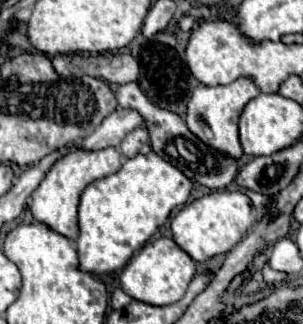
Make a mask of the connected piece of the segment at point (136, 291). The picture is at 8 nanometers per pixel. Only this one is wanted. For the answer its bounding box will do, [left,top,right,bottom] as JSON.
[119,237,195,305]

